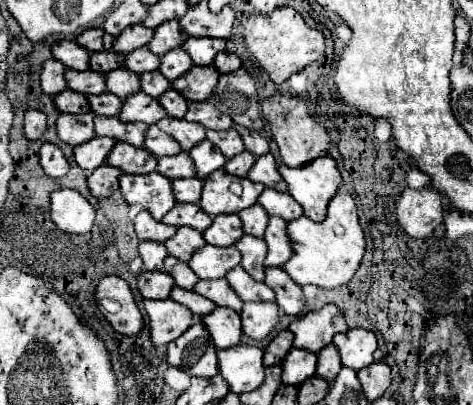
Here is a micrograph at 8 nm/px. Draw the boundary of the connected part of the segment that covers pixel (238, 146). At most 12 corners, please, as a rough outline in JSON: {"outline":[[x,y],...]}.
{"outline":[[233,126],[223,132],[207,130],[211,140],[233,158],[245,150],[241,136]]}

